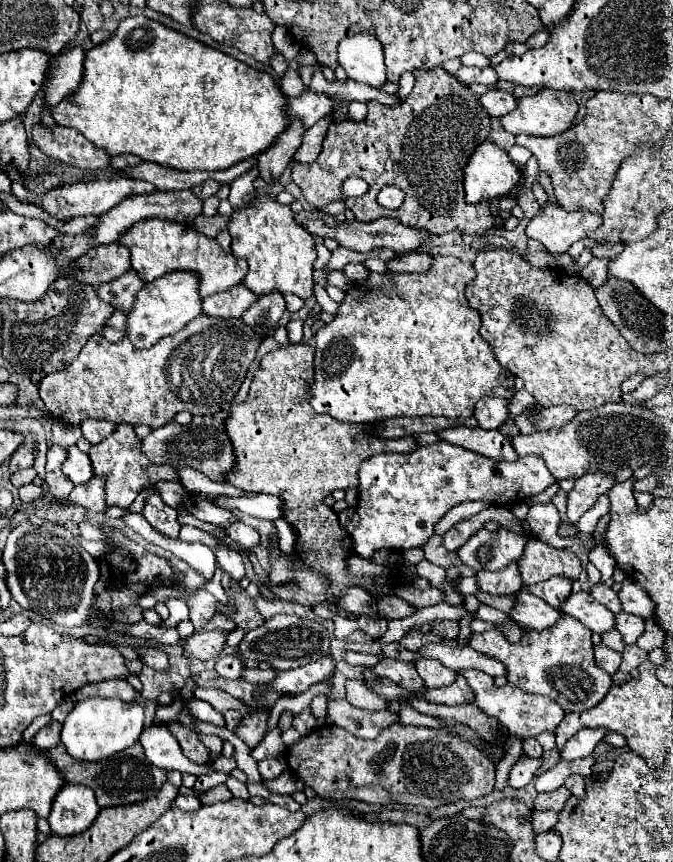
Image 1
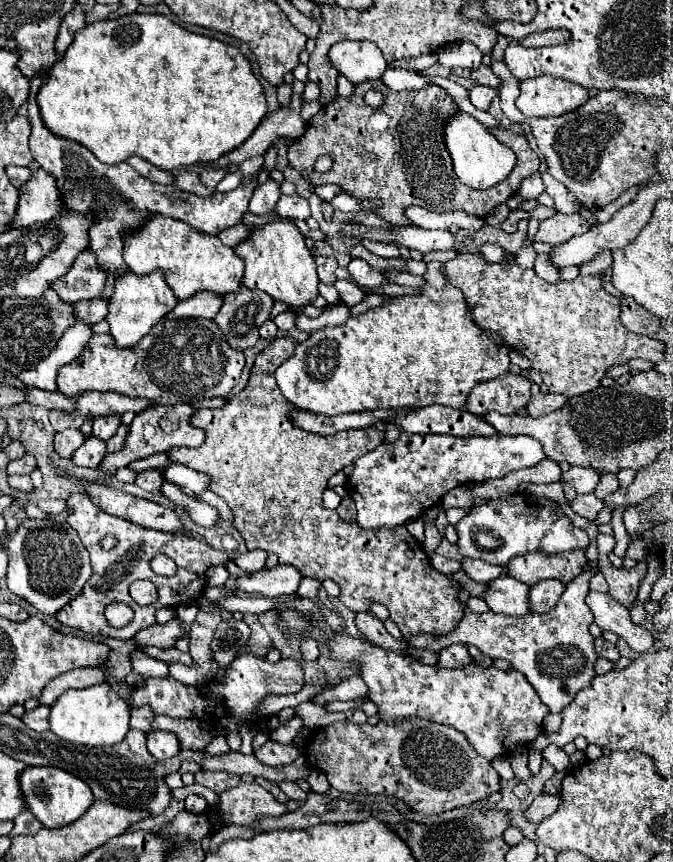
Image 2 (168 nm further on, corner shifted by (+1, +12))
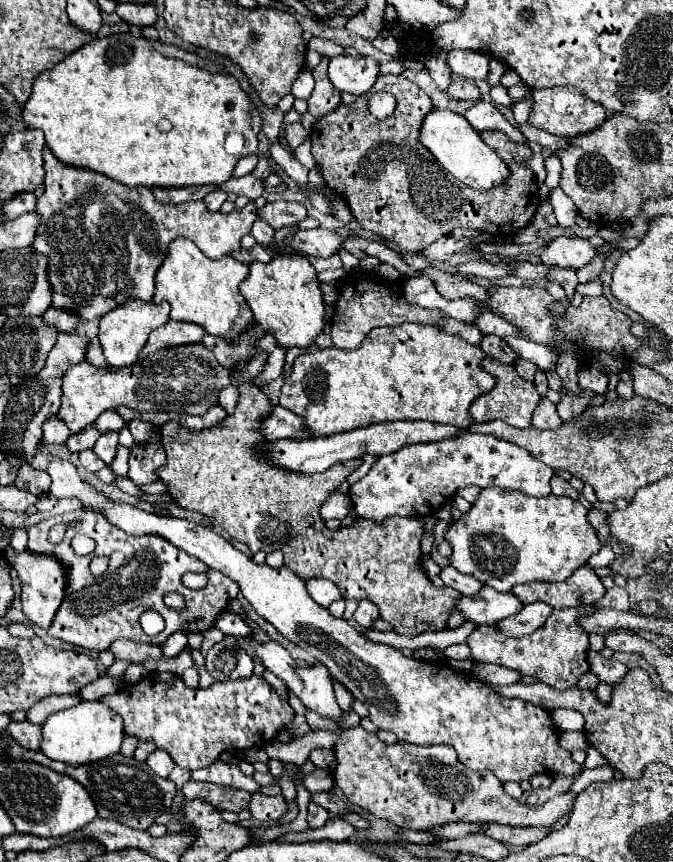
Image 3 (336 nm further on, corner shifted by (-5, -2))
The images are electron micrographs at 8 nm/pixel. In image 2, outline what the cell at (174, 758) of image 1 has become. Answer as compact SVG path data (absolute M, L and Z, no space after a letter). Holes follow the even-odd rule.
M153 730L147 734L147 750L157 756L157 760L173 758L179 752L179 740L173 732Z

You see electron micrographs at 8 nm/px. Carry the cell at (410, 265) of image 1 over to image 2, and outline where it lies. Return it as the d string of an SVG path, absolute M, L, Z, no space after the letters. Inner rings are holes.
M433 250L433 252L427 252L423 254L423 262L431 262L431 260L439 260L439 262L449 262L457 256L457 252L453 250Z

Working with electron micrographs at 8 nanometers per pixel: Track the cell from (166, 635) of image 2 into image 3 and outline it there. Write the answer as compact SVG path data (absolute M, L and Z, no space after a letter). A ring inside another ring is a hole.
M115 640L111 644L111 652L117 660L127 662L145 662L145 660L159 660L163 656L159 646L151 644L139 644L133 640Z

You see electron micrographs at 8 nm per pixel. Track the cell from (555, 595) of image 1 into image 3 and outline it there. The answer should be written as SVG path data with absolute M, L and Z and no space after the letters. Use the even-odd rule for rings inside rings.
M535 602L535 606L523 606L517 614L495 622L495 628L511 638L521 638L535 632L551 614L551 606L543 606L543 602Z

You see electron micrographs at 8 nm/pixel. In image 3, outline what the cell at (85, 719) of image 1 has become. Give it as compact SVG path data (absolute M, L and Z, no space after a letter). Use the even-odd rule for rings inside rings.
M79 702L77 706L59 710L45 720L39 752L43 752L49 760L59 760L69 766L81 766L115 756L121 748L123 738L125 734L119 714L115 714L107 706L101 706L101 702Z

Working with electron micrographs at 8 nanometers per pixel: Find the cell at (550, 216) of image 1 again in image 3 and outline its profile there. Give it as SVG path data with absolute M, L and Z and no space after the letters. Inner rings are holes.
M561 236L549 242L549 246L543 250L541 264L553 266L553 268L579 270L581 266L589 264L593 256L595 256L595 246L591 246L589 240Z

